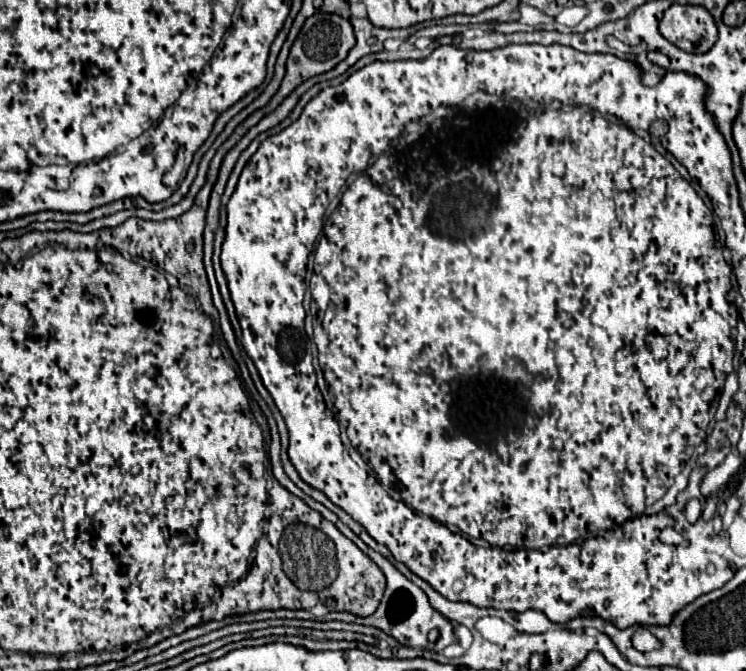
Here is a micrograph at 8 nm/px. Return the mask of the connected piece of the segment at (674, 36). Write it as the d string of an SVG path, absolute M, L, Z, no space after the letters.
M671 4L659 22L659 32L671 44L691 54L703 54L717 42L715 20L701 6Z

